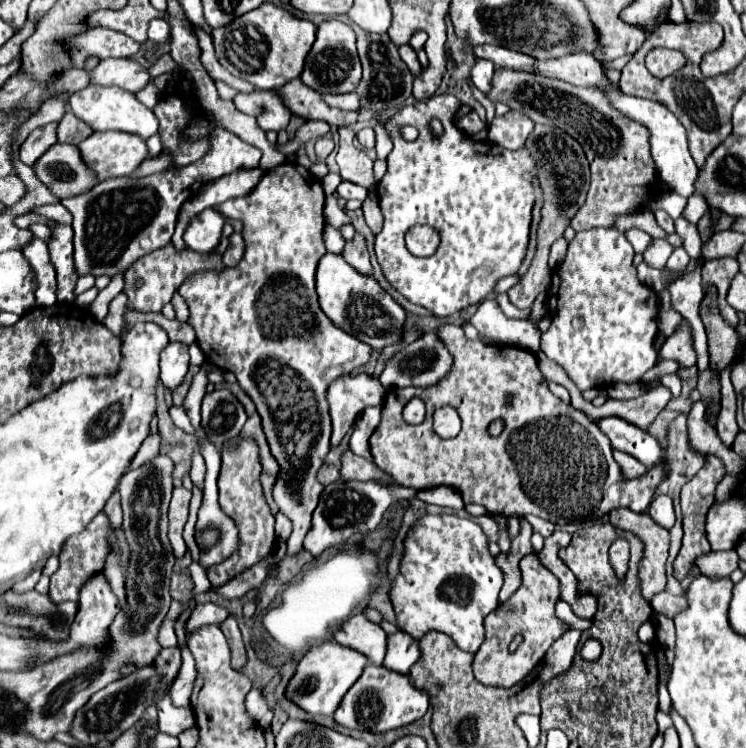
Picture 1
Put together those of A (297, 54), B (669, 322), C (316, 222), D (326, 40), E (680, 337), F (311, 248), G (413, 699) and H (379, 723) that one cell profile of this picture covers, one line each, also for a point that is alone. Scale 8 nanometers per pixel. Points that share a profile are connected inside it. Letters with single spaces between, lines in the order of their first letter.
A
B
C F
D
E
G H

